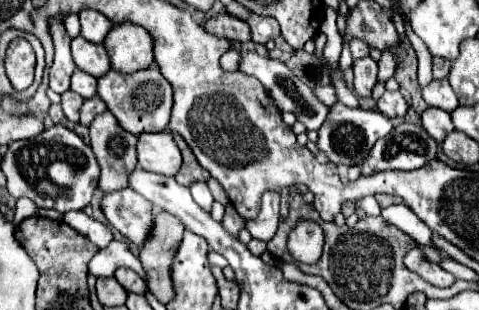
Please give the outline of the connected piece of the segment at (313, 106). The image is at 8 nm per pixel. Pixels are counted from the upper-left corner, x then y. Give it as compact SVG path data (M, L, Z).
M240 50L240 72L256 76L262 82L262 86L266 88L266 92L270 94L270 98L274 100L274 104L282 112L300 112L298 114L298 120L306 126L308 132L310 130L320 130L320 126L324 122L324 116L328 112L328 106L320 104L316 100L316 96L312 94L312 90L302 80L298 80L284 62L274 60L274 58L262 58L254 50Z

